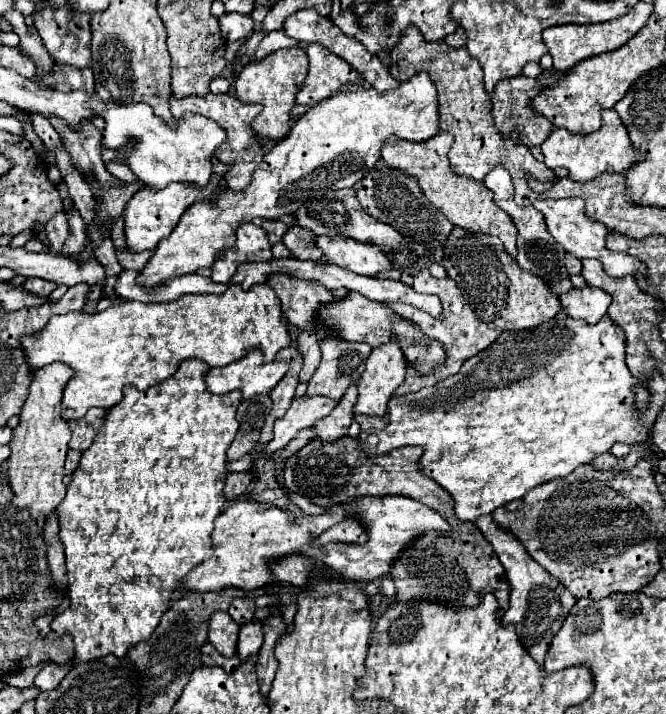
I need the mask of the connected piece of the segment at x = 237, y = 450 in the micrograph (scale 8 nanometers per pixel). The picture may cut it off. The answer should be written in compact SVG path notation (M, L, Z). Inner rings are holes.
M258 394L252 398L244 398L238 406L238 422L240 422L240 430L232 442L232 446L228 448L228 460L238 460L244 454L250 454L254 450L254 446L258 444L260 438L260 430L264 426L264 418L272 408L272 400L268 394Z

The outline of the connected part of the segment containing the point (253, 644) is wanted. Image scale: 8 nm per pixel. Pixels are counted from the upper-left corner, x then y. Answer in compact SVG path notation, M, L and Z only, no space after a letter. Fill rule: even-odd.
M248 622L240 626L238 638L238 656L246 660L248 656L256 654L262 646L262 622Z

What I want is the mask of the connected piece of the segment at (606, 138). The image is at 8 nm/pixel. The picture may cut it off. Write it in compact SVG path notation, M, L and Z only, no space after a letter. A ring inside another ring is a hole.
M608 108L602 112L602 126L596 132L590 134L572 134L566 128L552 128L550 136L542 142L542 154L544 154L544 164L548 168L564 166L570 170L570 178L576 178L578 182L592 180L600 176L602 172L626 172L636 160L638 152L630 142L628 130L624 128L618 112L614 108Z

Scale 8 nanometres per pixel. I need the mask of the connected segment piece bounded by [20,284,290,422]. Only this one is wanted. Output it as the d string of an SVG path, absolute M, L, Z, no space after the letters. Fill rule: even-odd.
M234 284L220 296L188 294L180 302L168 302L168 306L122 302L94 314L68 312L64 316L52 316L40 332L20 338L30 378L34 370L52 362L64 362L74 370L62 396L62 420L66 422L82 418L92 406L114 406L120 402L126 384L146 390L162 382L186 358L198 358L210 366L224 366L244 358L252 348L262 348L266 362L272 362L276 352L288 344L290 336L282 318L280 300L268 284L256 284L250 290Z

